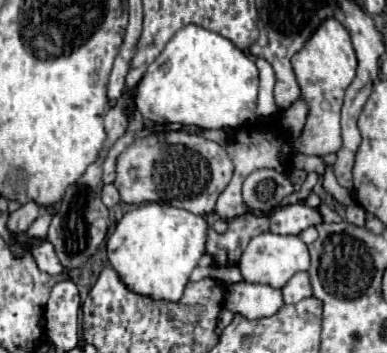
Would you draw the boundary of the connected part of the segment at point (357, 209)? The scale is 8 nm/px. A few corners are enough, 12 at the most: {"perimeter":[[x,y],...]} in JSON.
{"perimeter":[[357,202],[347,206],[347,222],[365,224],[365,210]]}

